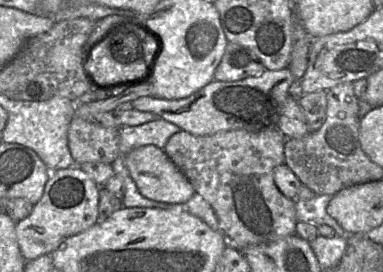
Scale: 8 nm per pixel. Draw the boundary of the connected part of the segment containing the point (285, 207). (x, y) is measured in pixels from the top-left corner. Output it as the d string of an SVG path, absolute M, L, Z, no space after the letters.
M277 128L258 132L243 129L221 131L212 135L196 136L186 131L173 134L167 141L164 152L183 172L200 194L213 208L229 246L237 250L252 245L265 244L295 235L296 200L285 197L274 182L274 169L284 163L284 150L287 138Z

